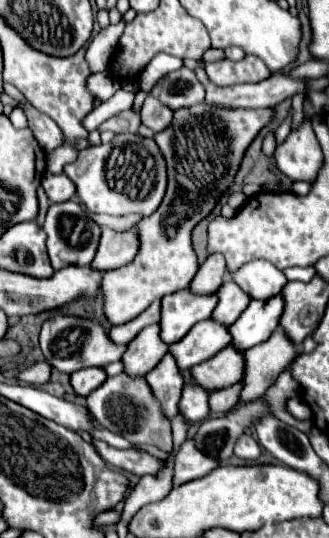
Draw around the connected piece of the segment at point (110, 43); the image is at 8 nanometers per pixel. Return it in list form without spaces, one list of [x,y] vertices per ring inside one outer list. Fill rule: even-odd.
[[[119,21],[117,25],[109,25],[107,29],[101,29],[101,33],[89,43],[89,47],[87,47],[87,63],[89,63],[93,73],[109,69],[111,55],[113,55],[115,47],[117,47],[119,37],[123,35],[123,27],[125,27],[123,21]]]

